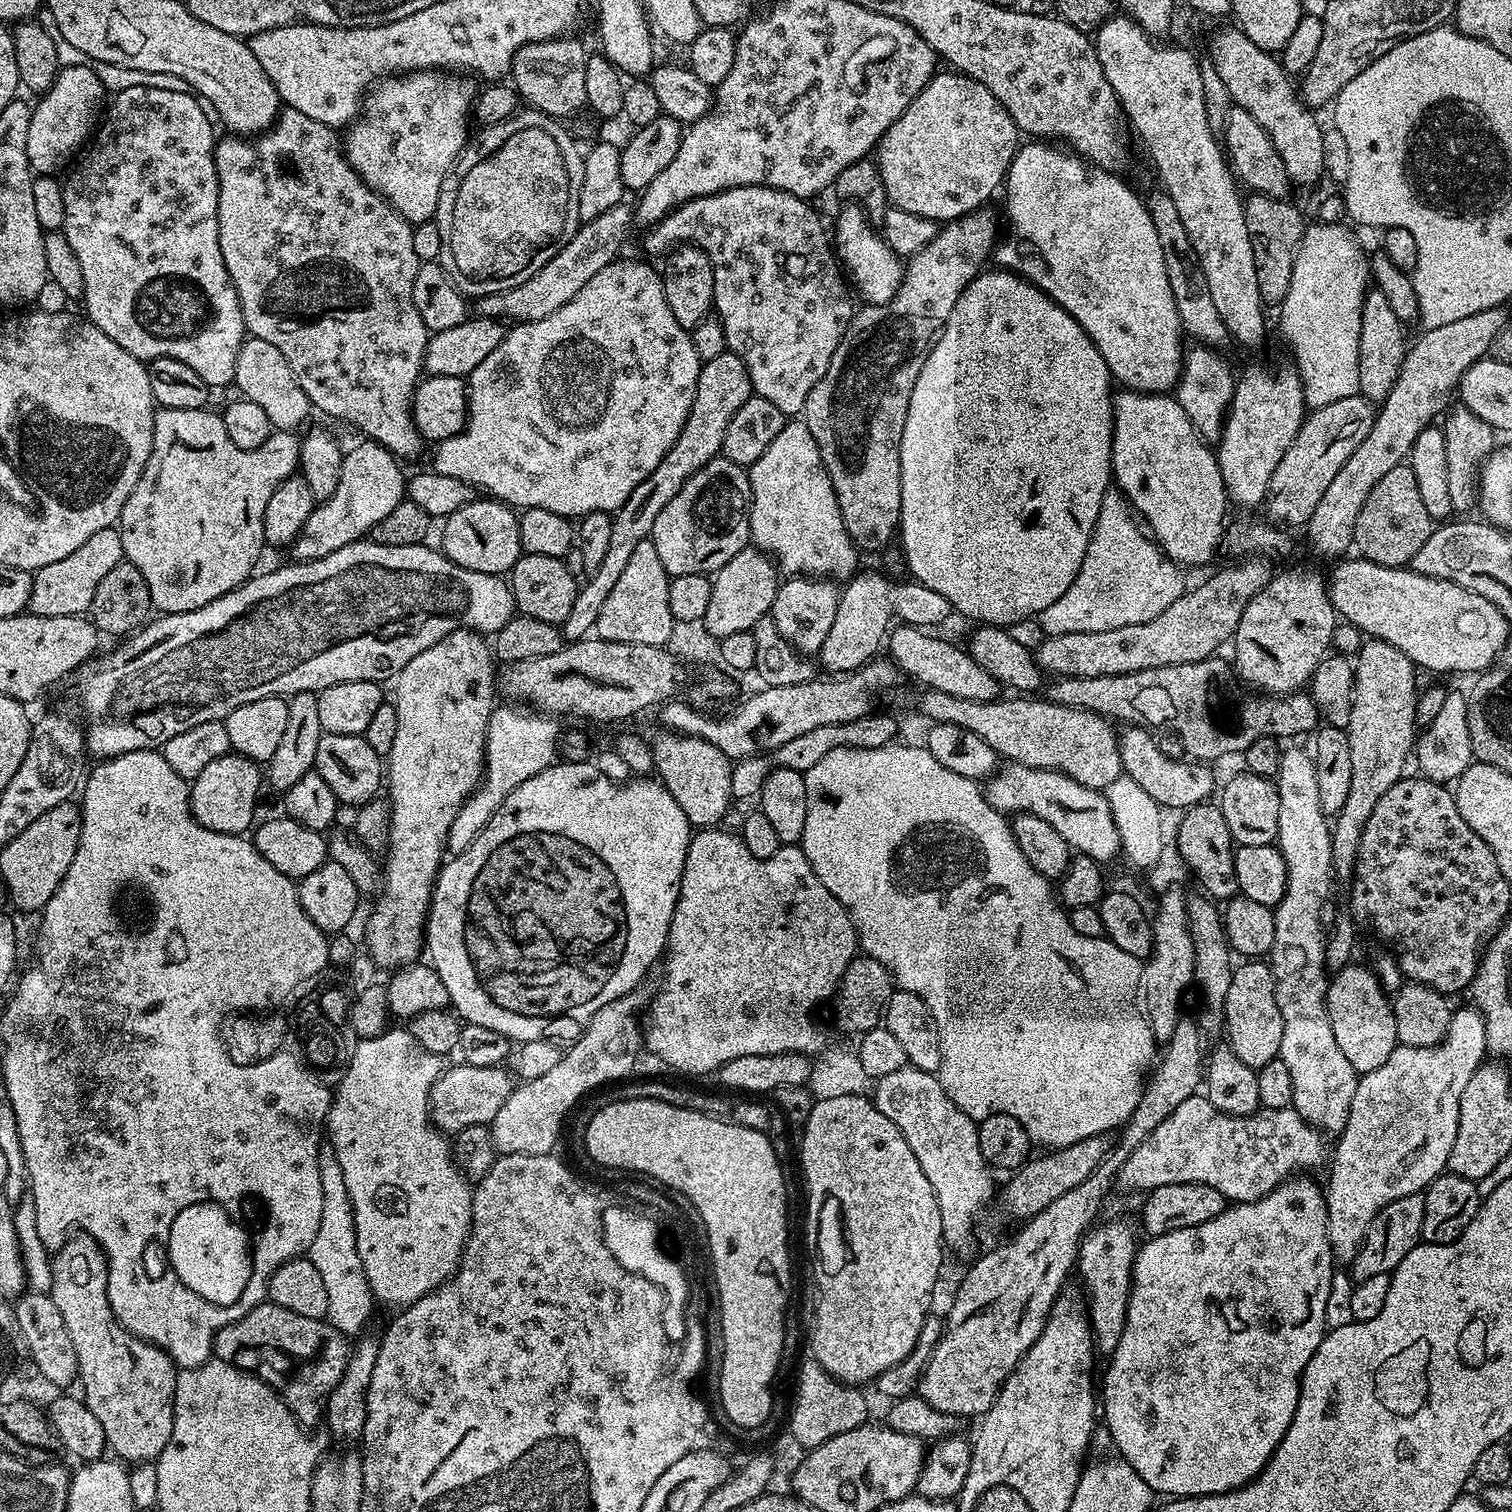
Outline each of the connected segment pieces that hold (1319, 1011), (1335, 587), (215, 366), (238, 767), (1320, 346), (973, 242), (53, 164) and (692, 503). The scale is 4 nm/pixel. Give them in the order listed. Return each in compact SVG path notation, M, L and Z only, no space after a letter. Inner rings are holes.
M1285 747L1280 753L1280 768L1276 771L1274 783L1278 794L1280 795L1280 805L1278 806L1278 830L1280 835L1278 837L1278 847L1282 858L1286 862L1286 890L1284 897L1280 899L1279 904L1276 905L1274 911L1276 917L1274 918L1274 946L1270 953L1270 967L1272 970L1272 977L1276 980L1276 1001L1278 1002L1278 1010L1282 1010L1282 1046L1280 1047L1279 1060L1286 1062L1286 1066L1290 1069L1290 1078L1294 1078L1294 1098L1292 1099L1292 1107L1295 1108L1297 1114L1303 1120L1313 1124L1319 1128L1321 1133L1339 1134L1339 1132L1346 1126L1346 1118L1350 1114L1350 1102L1354 1102L1354 1090L1356 1089L1356 1082L1358 1073L1354 1070L1354 1066L1350 1066L1350 1061L1346 1059L1346 1054L1342 1054L1342 1049L1338 1046L1338 1042L1334 1038L1334 1029L1330 1026L1330 1018L1328 1017L1328 982L1330 979L1330 969L1324 962L1324 950L1326 947L1326 925L1320 921L1322 910L1326 907L1324 900L1328 896L1328 891L1334 885L1334 877L1332 874L1332 829L1330 827L1330 820L1324 817L1324 808L1320 805L1320 780L1316 770L1316 761L1313 753L1308 752L1304 748L1287 748Z
M1363 558L1348 559L1341 559L1337 563L1341 564L1333 570L1332 580L1330 576L1327 581L1328 597L1332 599L1337 617L1359 628L1365 637L1402 650L1402 654L1406 654L1413 664L1428 672L1480 674L1491 669L1501 659L1510 637L1510 620L1502 614L1502 610L1498 610L1498 606L1494 606L1494 602L1482 598L1482 594L1474 594L1474 590L1466 590L1449 580L1423 576L1408 566L1387 568Z
M132 84L116 96L112 105L106 108L106 115L91 141L92 149L80 160L80 165L63 181L66 218L62 229L66 242L74 249L74 255L82 266L83 311L102 334L114 338L122 350L134 354L134 358L151 362L158 358L178 358L186 362L190 370L198 373L198 378L213 389L220 390L236 379L236 363L240 347L246 339L246 329L242 318L242 306L238 294L232 285L226 262L222 262L220 235L218 234L218 174L216 173L216 146L218 136L212 133L213 117L206 111L205 105L191 91L179 92L176 88L147 88L144 84Z
M235 754L214 758L214 762L210 762L210 766L206 766L206 770L202 770L202 774L198 774L198 778L191 781L188 801L192 807L192 817L202 826L206 826L206 830L231 836L247 833L247 828L251 829L254 824L252 819L256 816L256 799L260 796L260 784L262 788L262 768L257 761Z
M1312 222L1305 227L1296 248L1294 266L1290 274L1290 290L1284 303L1279 305L1280 332L1292 351L1291 363L1300 376L1304 387L1304 402L1308 406L1319 406L1338 402L1338 398L1350 395L1349 376L1355 373L1359 354L1359 331L1362 325L1364 295L1370 288L1370 260L1360 249L1360 244L1344 229L1343 223L1321 224Z
M988 206L978 208L968 216L962 216L958 220L945 223L937 231L934 242L930 242L922 250L915 252L907 261L904 269L904 281L900 283L900 289L895 298L889 304L870 304L861 307L861 312L859 309L853 315L852 320L848 323L848 329L842 338L842 342L838 342L838 350L834 350L834 358L830 358L830 370L826 370L826 374L822 374L822 378L812 387L804 403L802 413L804 425L810 430L814 442L818 442L818 450L822 454L822 462L830 474L830 482L834 486L834 494L838 498L838 506L842 510L842 522L852 536L852 541L856 544L857 549L864 551L865 548L868 552L876 552L879 548L886 547L897 535L900 526L900 507L902 506L902 494L900 493L900 443L902 442L902 430L906 426L906 410L910 406L910 394L914 390L914 382L918 382L918 374L922 370L930 350L936 344L936 337L939 336L940 331L944 329L946 322L950 318L950 310L954 310L954 302L958 302L962 290L966 290L969 282L975 276L980 275L982 269L987 265L984 263L990 260L993 255L998 243L998 235L996 236L996 216L990 209L991 207Z
M84 64L61 67L47 92L37 99L40 101L35 101L30 118L30 135L26 138L26 154L33 173L41 176L59 173L59 168L71 158L72 151L84 139L87 141L97 127L105 103L104 84L94 69L87 68L92 66Z
M723 454L717 455L698 474L694 474L684 483L682 490L662 506L662 514L654 518L651 542L654 550L658 550L658 559L667 570L669 577L685 576L686 574L702 574L708 576L714 574L734 554L749 547L750 529L748 527L748 516L752 512L752 491L748 481L747 471L741 465L730 462Z

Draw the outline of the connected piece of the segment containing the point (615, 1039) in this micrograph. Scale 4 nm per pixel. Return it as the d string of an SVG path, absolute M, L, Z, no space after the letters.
M633 990L602 1006L602 1010L594 1013L591 1020L583 1025L584 1036L578 1037L572 1049L561 1055L554 1070L542 1074L542 1078L520 1082L513 1087L510 1098L502 1102L502 1110L498 1110L490 1125L492 1141L500 1156L523 1152L551 1153L568 1111L580 1099L583 1101L589 1094L633 1075L631 1072L636 1068L636 1059L642 1053L642 1024L638 1017L649 1000L649 993Z

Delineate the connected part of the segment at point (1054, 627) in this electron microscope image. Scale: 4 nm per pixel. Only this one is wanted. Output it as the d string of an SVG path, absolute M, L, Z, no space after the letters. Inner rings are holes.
M1110 488L1103 496L1098 521L1074 582L1053 605L1046 606L1036 617L1045 637L1070 633L1100 633L1102 630L1117 629L1118 626L1152 621L1186 590L1188 582L1184 580L1185 571L1161 551L1159 545L1134 519L1136 518L1128 501L1117 489Z

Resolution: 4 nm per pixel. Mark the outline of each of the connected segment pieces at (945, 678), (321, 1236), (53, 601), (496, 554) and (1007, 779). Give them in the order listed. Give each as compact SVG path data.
M893 627L887 637L886 650L888 648L887 655L903 675L905 672L906 675L913 676L918 683L924 684L920 686L927 686L931 691L954 694L954 698L986 702L1001 695L1001 684L990 674L986 674L986 670L982 670L959 643L941 639L939 635L919 627L897 627Z
M321 1143L318 1163L322 1178L322 1222L318 1222L318 1234L314 1234L314 1242L308 1247L306 1256L311 1260L314 1270L322 1274L322 1282L326 1286L328 1323L342 1335L352 1338L364 1330L364 1322L372 1314L374 1297L362 1270L362 1258L358 1258L358 1242L354 1234L350 1196L346 1194L346 1178L342 1178L342 1166L338 1166L338 1158L331 1144Z
M115 527L98 530L74 550L74 554L66 554L59 562L50 562L50 566L42 566L32 577L30 602L27 611L34 616L46 618L62 618L63 616L82 616L91 609L94 594L98 585L114 566L124 560L122 538Z
M477 498L472 503L462 506L462 510L454 510L454 514L450 514L443 524L443 553L466 570L495 576L508 574L511 573L514 562L518 562L522 555L517 513L509 505L495 498Z
M1008 762L997 767L996 771L987 777L982 791L990 806L997 808L999 812L1025 812L1032 814L1034 818L1042 818L1042 822L1050 822L1050 826L1054 826L1054 830L1058 830L1058 834L1066 838L1069 848L1079 855L1107 862L1112 855L1116 856L1121 851L1118 828L1101 789L1082 786L1082 782L1074 782L1074 778L1061 772Z

